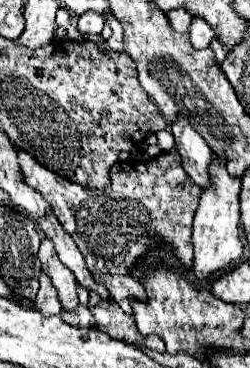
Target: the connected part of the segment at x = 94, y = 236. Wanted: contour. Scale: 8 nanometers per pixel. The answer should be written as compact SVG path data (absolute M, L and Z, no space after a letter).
M18 149L18 161L26 183L38 189L52 205L58 221L76 241L94 275L104 275L106 271L130 273L132 267L136 267L136 261L150 255L162 255L162 245L166 245L170 255L180 259L186 267L192 265L192 219L198 209L202 187L186 177L176 149L164 151L148 165L140 161L116 163L110 171L112 183L102 191L82 189L52 173L24 149Z

